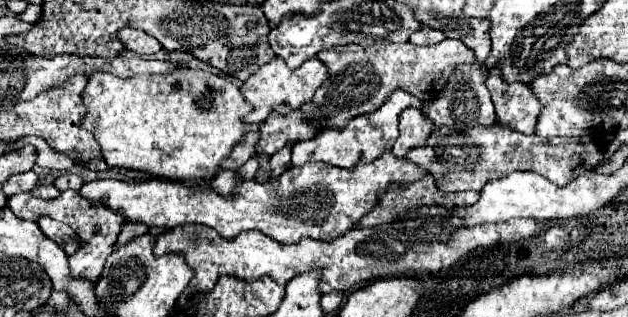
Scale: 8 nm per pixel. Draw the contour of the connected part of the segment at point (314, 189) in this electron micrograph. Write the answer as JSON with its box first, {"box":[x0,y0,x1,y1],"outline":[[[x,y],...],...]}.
{"box":[79,151,429,243],"outline":[[[385,151],[373,163],[359,163],[349,171],[329,163],[307,163],[303,167],[289,167],[277,179],[269,179],[265,183],[249,179],[241,183],[233,199],[225,199],[213,189],[197,191],[167,179],[97,179],[85,183],[79,195],[89,203],[107,205],[111,211],[123,215],[127,223],[145,223],[147,227],[163,229],[203,223],[225,239],[235,239],[241,231],[257,229],[279,243],[297,243],[301,237],[331,241],[345,235],[381,201],[385,189],[393,185],[407,187],[425,175],[429,175],[427,169],[411,163],[409,159],[397,159],[391,151]]]}

